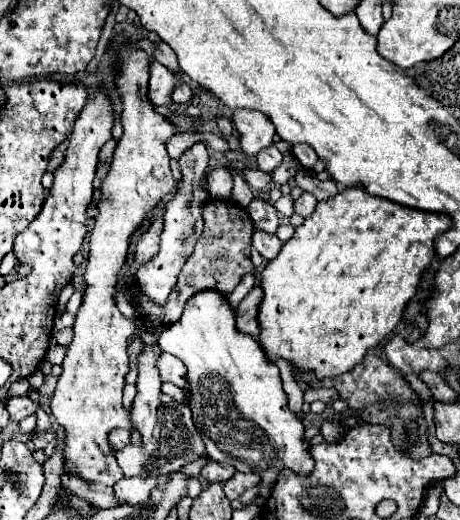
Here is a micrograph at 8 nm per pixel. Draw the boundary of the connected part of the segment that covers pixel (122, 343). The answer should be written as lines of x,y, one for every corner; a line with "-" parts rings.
115,34
111,48
121,58
121,72
117,78
117,90
123,98
123,138
119,140
113,164
107,178
101,184
101,202
95,228
89,242
89,262
85,270
85,298
77,312
75,336
63,360
63,374
57,380
55,394
51,398
51,414
65,428
65,474
77,476
87,484
117,484
123,478
123,470
115,460
115,448
109,444
109,432
115,428
129,428
129,412
121,404
125,386
125,374
129,372
127,338
137,330
135,322
125,318
113,302
117,290
117,274
125,266
129,236
139,228
145,216
161,202
173,197
175,178
169,170
169,156
165,150
167,140
175,134
175,126
155,112
147,100
149,58
143,50
131,46
131,42

